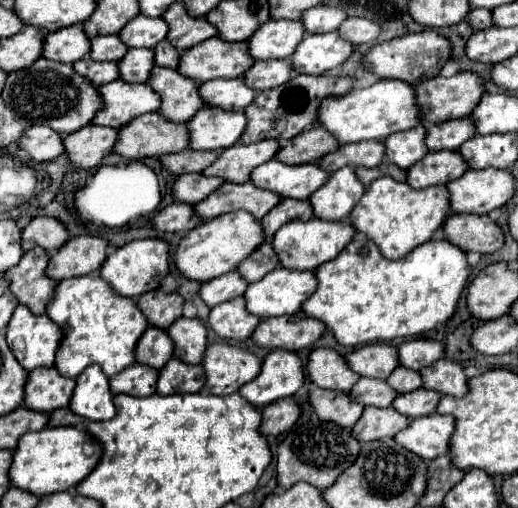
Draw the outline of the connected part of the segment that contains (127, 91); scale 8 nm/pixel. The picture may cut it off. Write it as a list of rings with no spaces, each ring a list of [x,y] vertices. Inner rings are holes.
[[[122,79],[102,85],[100,95],[104,109],[96,113],[94,123],[120,129],[134,117],[158,111],[162,105],[160,95],[150,85],[134,85]]]

